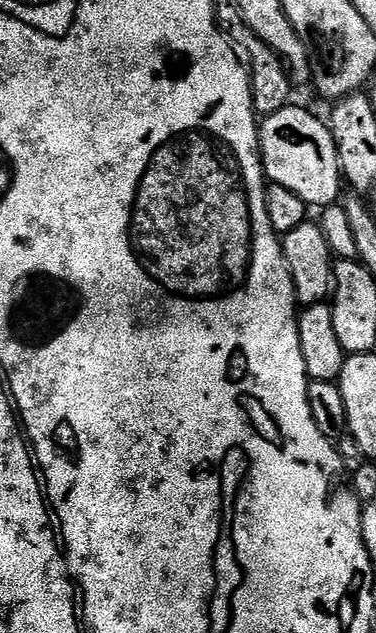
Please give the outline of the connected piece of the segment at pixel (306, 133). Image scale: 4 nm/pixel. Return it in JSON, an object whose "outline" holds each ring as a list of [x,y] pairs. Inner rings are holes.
{"outline":[[[291,103],[261,122],[258,148],[262,154],[265,180],[280,187],[288,187],[288,191],[300,195],[300,199],[304,199],[307,206],[325,207],[335,204],[339,200],[338,192],[344,189],[344,178],[341,169],[338,168],[338,148],[334,136],[330,134],[329,124],[323,118],[321,121],[316,114],[309,113],[306,109],[297,109],[296,105]]]}

